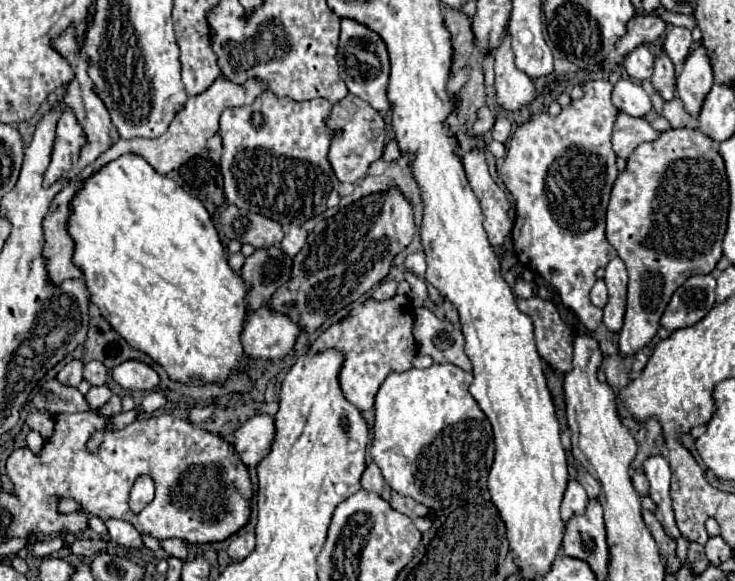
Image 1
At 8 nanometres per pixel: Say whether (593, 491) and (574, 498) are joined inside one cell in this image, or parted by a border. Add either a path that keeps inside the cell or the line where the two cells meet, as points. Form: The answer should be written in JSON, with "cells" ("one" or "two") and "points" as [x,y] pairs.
{"cells":"two","points":[[577,479],[581,483],[581,486],[583,486],[583,488],[585,488],[585,490],[587,491],[588,497],[590,499]]}

